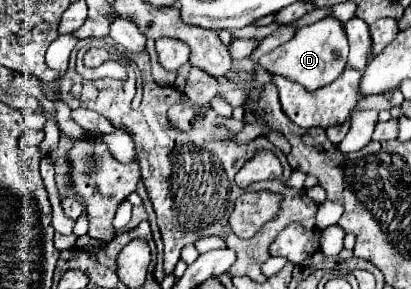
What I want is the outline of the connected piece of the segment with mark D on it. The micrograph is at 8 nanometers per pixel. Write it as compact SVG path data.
M325 17L313 25L301 27L295 37L281 47L273 49L271 53L259 59L259 65L265 67L269 73L285 75L291 81L301 83L307 91L315 91L323 85L333 83L347 65L347 33L343 33L343 23L335 17Z

